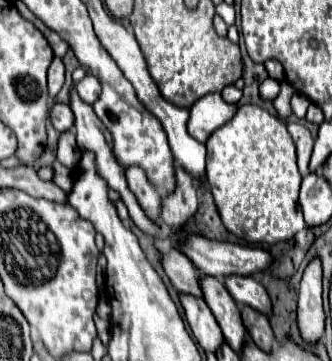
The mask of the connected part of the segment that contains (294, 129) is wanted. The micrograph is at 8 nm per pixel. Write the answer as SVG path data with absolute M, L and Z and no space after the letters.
M288 123L288 133L294 139L294 145L298 151L298 167L300 167L300 173L304 177L304 175L308 175L308 163L310 163L314 139L312 139L310 131L300 123Z

